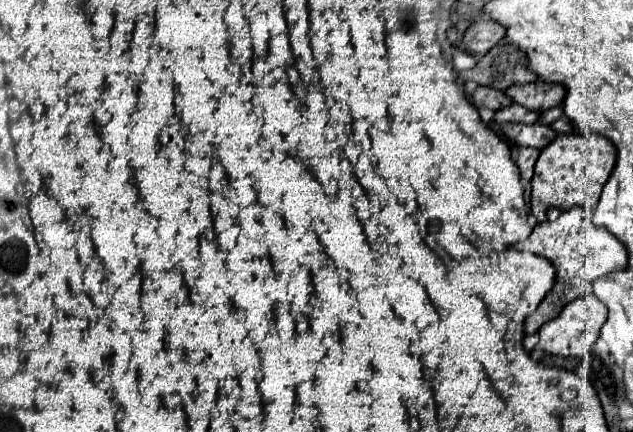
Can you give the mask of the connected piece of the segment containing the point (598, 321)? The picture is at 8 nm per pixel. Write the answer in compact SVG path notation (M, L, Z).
M593 293L581 295L575 301L567 303L565 309L557 315L557 319L551 319L539 329L541 341L537 343L537 349L543 349L545 353L551 353L551 355L561 355L561 357L581 357L585 353L591 353L605 321L607 321L605 305Z

